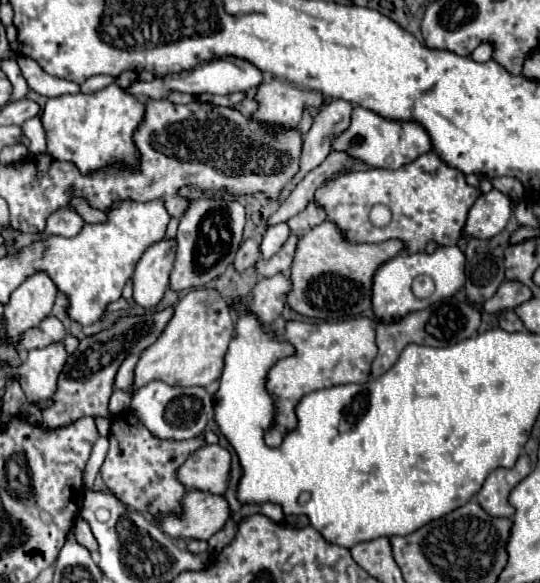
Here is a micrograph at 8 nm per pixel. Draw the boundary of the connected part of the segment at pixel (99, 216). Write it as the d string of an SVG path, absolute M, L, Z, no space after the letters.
M73 199L73 207L75 207L75 211L77 211L87 223L107 223L105 211L93 209L93 207L89 207L85 201L81 201L81 199Z

